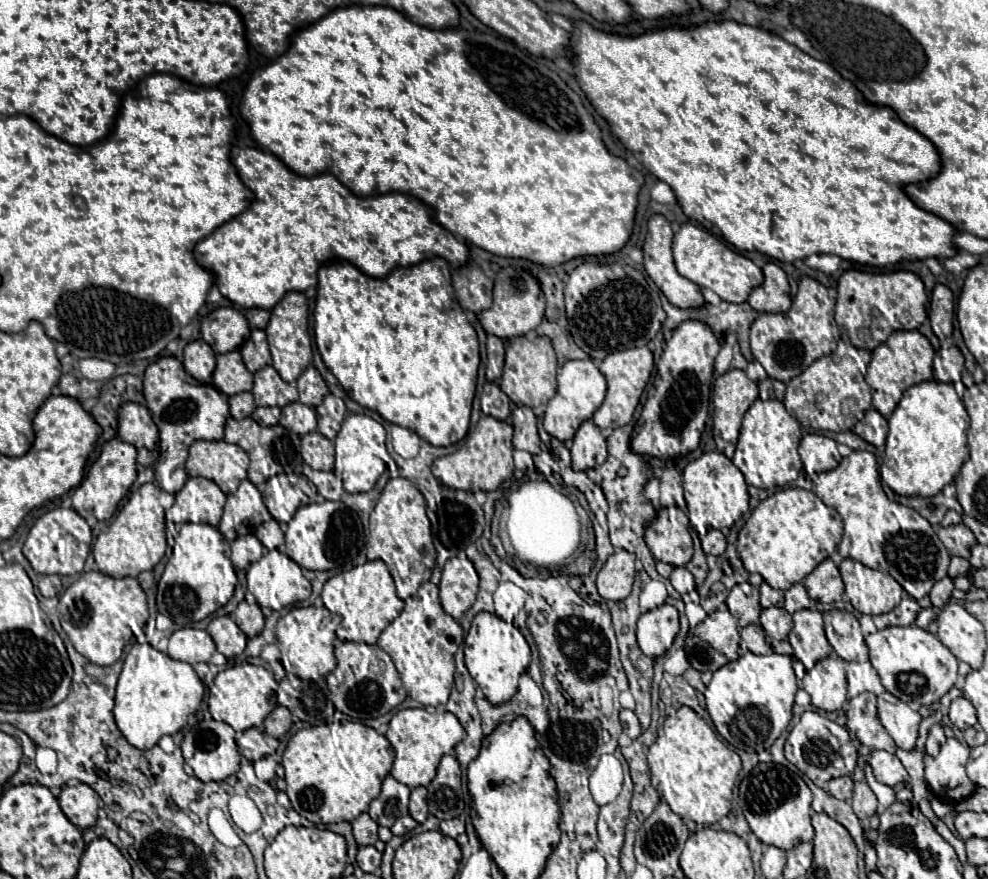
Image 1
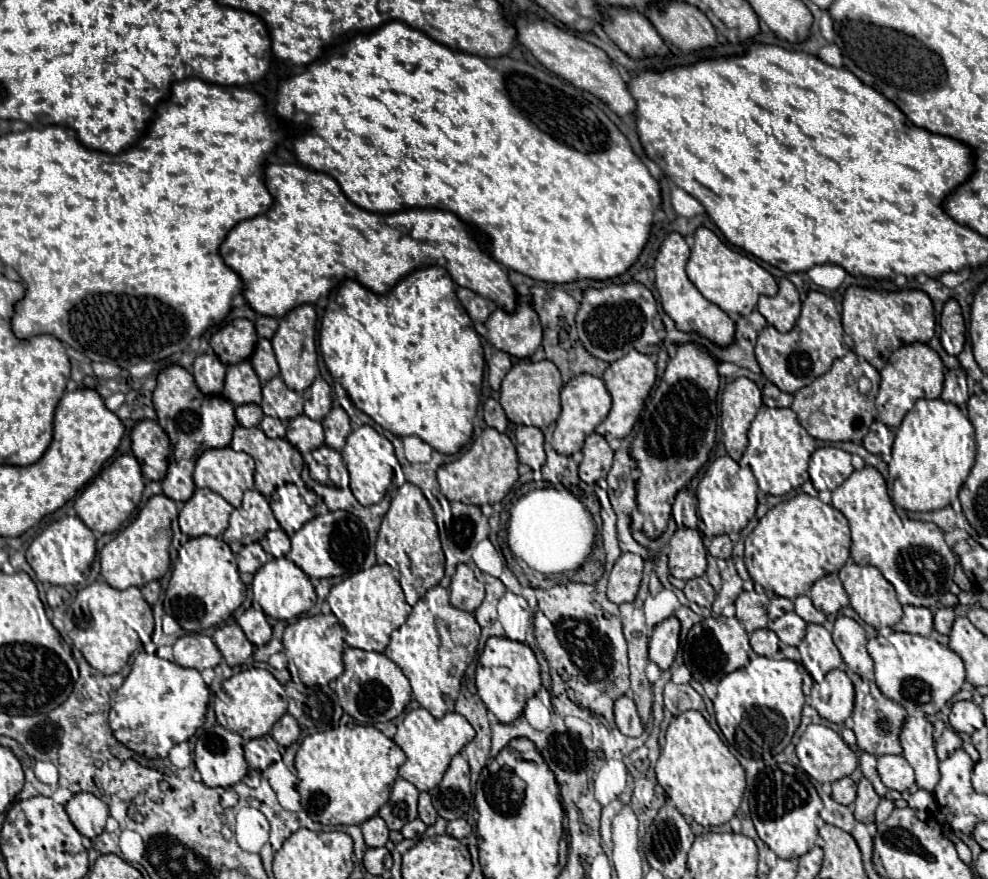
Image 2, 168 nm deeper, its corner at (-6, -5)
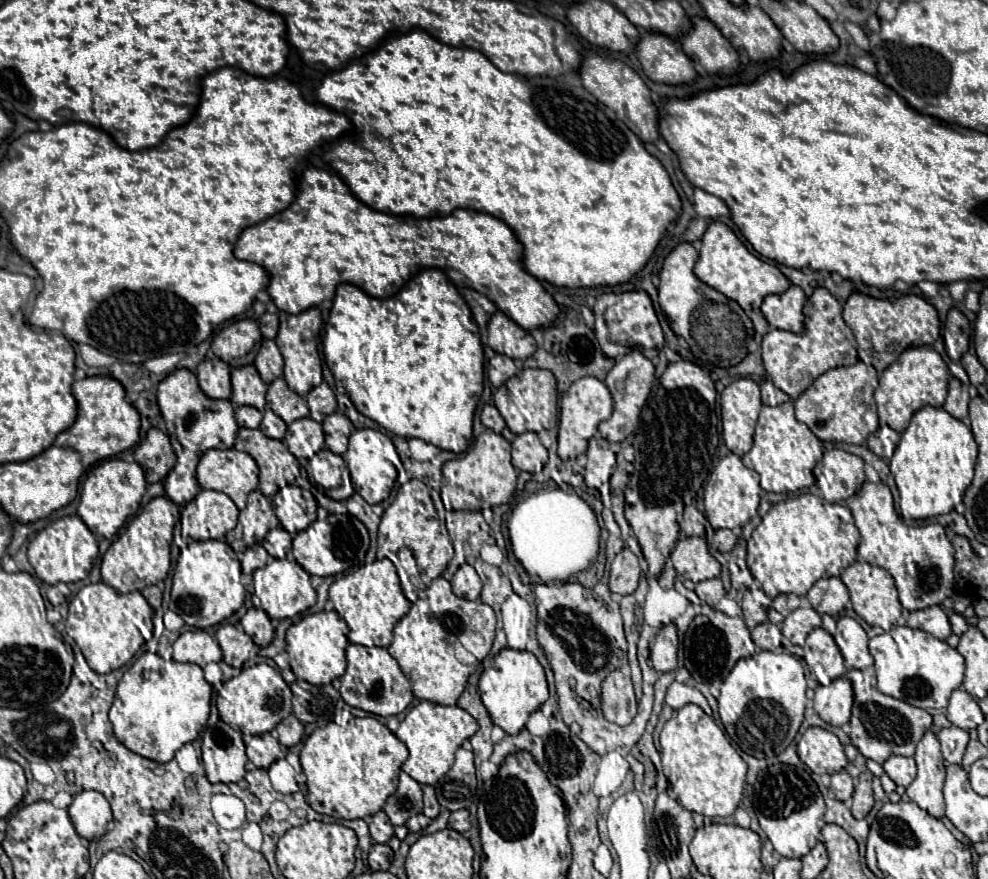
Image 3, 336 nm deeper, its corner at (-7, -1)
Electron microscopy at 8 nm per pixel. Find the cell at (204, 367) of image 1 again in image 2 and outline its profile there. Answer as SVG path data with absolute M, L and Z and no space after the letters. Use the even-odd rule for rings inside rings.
M215 353L199 355L193 363L193 377L203 395L219 395L225 381L225 365Z

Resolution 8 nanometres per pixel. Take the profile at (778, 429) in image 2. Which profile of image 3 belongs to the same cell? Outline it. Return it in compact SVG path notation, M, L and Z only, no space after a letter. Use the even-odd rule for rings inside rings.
M792 401L776 407L764 405L758 417L754 445L742 458L743 464L760 475L760 487L774 493L794 493L798 489L814 485L814 465L822 457L822 441L796 419Z

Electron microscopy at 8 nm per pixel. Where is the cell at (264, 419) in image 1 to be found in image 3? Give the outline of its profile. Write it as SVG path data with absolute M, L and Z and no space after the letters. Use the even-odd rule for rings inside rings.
M266 409L260 429L262 429L268 437L272 437L272 439L282 439L284 433L286 433L286 423L284 423L284 421L274 413L274 411Z

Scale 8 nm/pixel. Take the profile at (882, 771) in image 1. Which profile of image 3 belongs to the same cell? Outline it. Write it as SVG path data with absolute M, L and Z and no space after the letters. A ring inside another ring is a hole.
M892 755L882 763L886 775L902 787L908 787L914 777L916 777L916 763L912 757L902 757L902 755Z

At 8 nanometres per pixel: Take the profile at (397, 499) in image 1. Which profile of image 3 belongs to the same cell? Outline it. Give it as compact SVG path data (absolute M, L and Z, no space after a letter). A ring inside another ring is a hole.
M410 479L408 483L404 483L398 489L392 505L382 515L378 527L376 558L388 558L396 565L404 595L410 601L416 601L418 595L432 583L432 579L444 573L448 561L452 559L452 543L446 527L442 526L443 523L430 499L428 487L418 479Z

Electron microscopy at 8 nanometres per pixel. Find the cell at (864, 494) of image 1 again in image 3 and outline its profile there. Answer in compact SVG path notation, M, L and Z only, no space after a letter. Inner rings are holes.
M864 481L860 491L846 499L848 509L856 519L860 531L858 555L870 565L884 567L896 581L900 593L900 603L904 609L924 609L940 605L954 589L954 547L946 537L946 531L940 523L926 523L922 527L908 527L896 515L892 493L886 483Z

